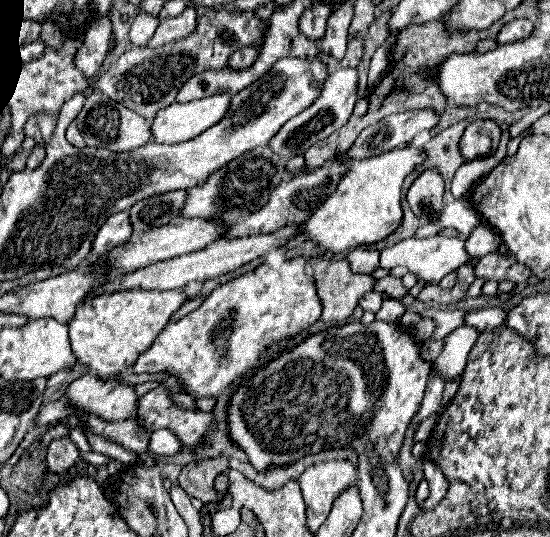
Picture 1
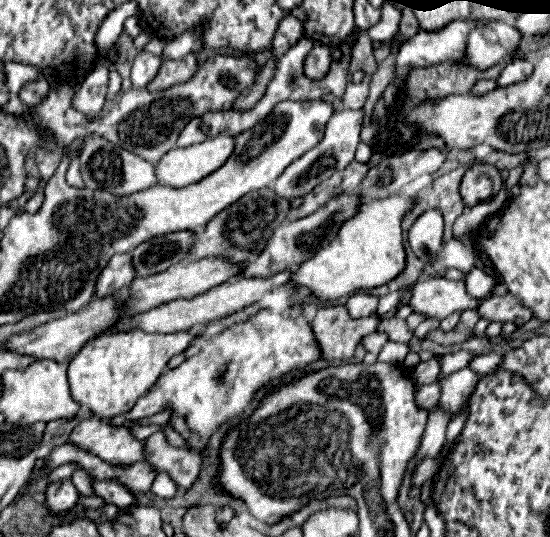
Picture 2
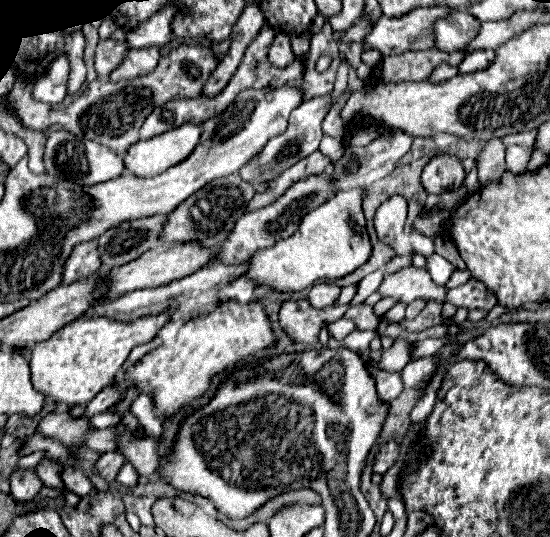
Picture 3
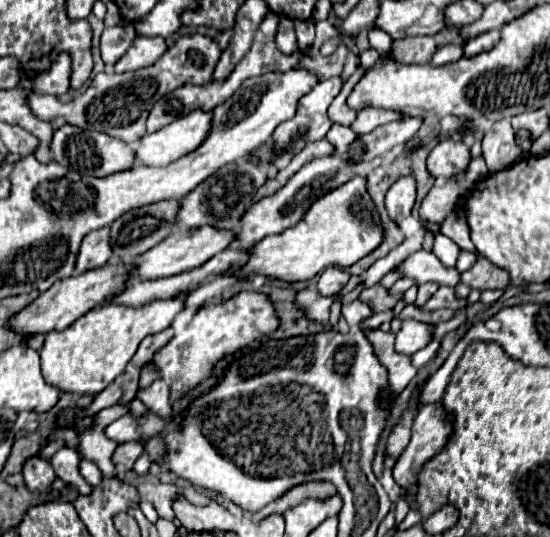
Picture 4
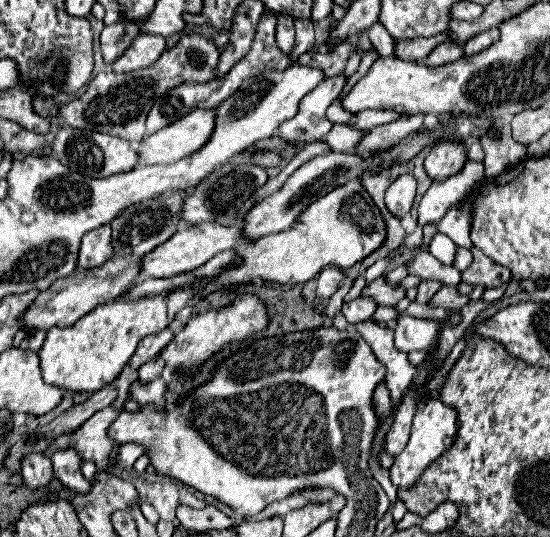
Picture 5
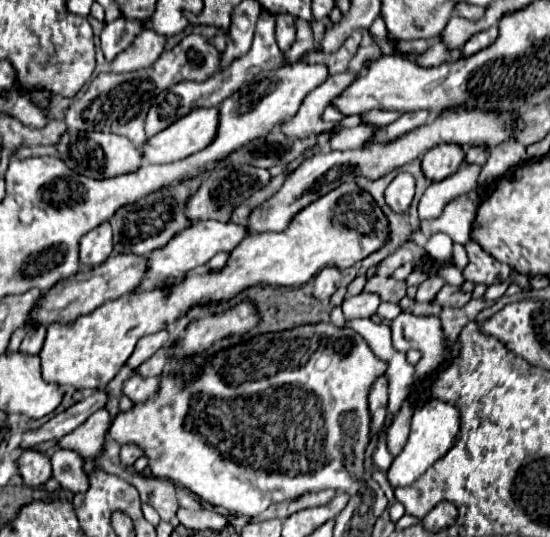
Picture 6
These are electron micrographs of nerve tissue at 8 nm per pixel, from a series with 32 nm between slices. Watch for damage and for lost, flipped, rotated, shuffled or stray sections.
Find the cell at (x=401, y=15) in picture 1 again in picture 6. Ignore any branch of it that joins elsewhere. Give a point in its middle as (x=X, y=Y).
(x=423, y=14)

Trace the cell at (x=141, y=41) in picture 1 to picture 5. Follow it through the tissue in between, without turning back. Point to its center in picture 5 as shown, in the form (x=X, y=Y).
(x=117, y=39)

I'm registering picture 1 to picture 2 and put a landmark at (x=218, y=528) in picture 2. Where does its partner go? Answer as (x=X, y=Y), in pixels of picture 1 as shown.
(x=216, y=485)

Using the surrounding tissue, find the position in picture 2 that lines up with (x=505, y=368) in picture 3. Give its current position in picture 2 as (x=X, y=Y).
(x=540, y=380)

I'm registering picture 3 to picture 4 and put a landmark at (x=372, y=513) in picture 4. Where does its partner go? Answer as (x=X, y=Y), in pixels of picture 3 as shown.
(x=356, y=528)

